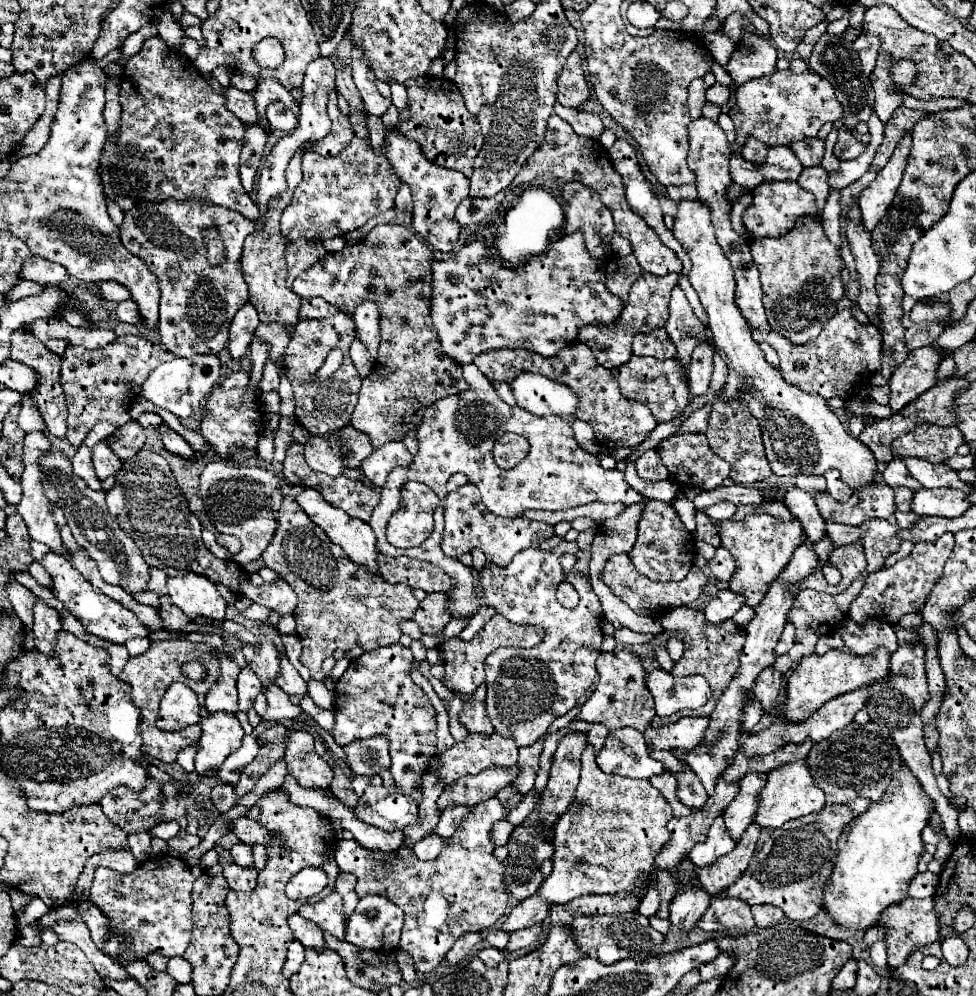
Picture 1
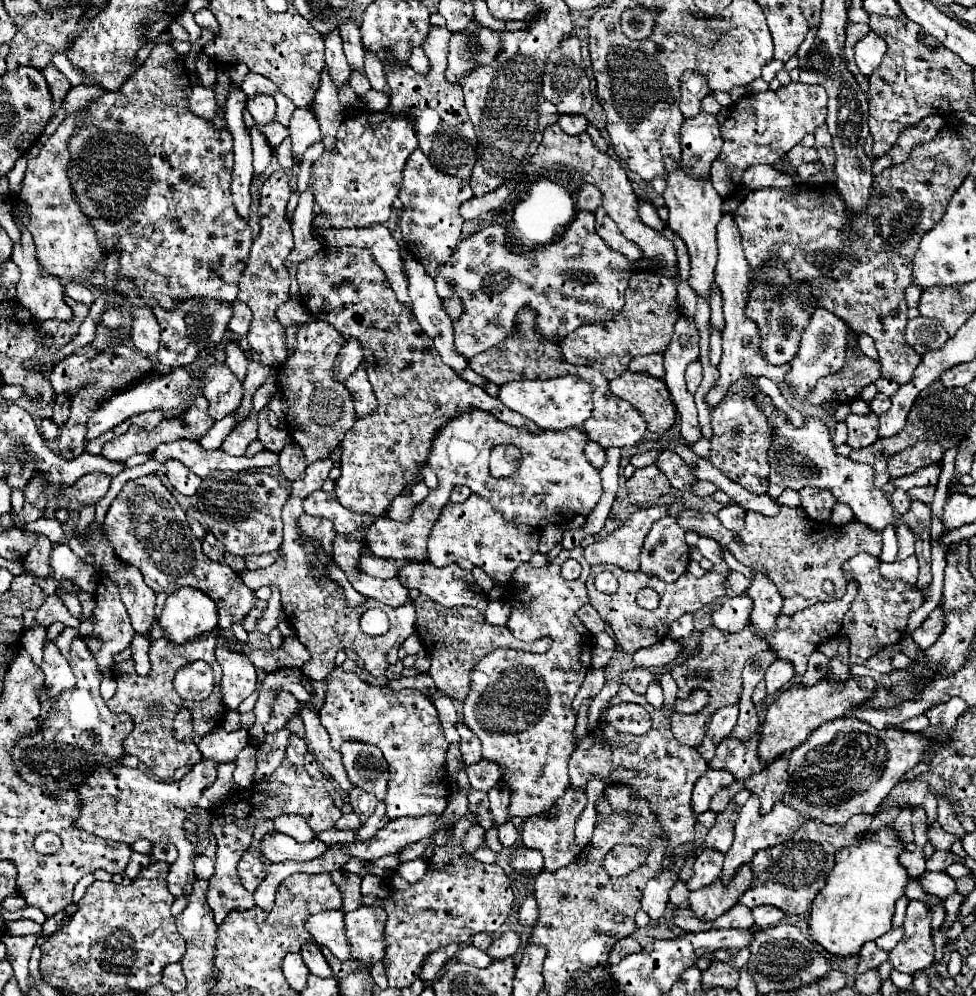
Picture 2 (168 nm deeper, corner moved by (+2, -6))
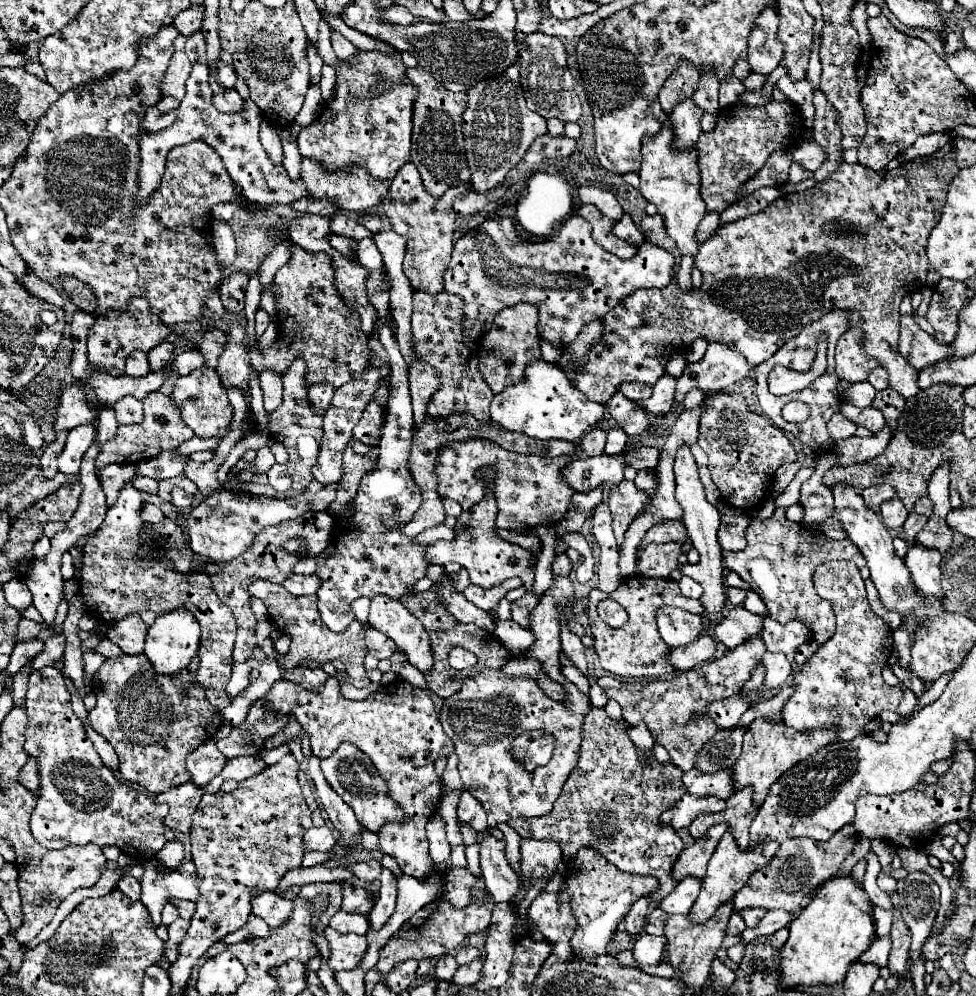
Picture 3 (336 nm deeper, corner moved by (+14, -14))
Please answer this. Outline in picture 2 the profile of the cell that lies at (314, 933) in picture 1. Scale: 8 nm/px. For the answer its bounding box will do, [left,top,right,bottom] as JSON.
[300,942,332,978]

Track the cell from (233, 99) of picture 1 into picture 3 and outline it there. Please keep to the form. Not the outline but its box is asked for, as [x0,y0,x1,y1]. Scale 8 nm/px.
[140,106,176,132]

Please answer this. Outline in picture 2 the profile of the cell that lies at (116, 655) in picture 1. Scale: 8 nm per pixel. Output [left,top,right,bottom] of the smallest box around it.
[100,674,116,700]

